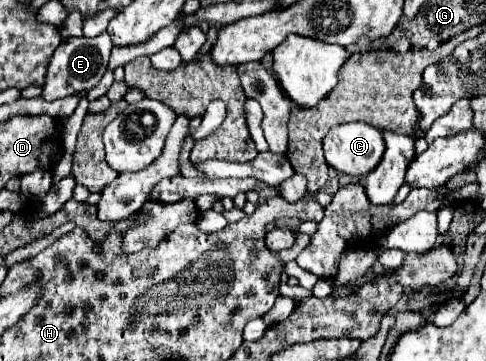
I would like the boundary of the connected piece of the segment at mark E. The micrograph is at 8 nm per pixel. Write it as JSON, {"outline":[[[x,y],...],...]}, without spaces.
{"outline":[[[101,33],[99,37],[69,37],[65,39],[49,65],[49,75],[47,75],[47,83],[43,87],[41,97],[45,101],[55,101],[61,97],[69,97],[69,95],[81,95],[85,91],[89,91],[91,87],[95,87],[103,73],[107,71],[107,61],[109,61],[109,53],[111,53],[113,45],[111,45],[111,37],[109,33]]]}

